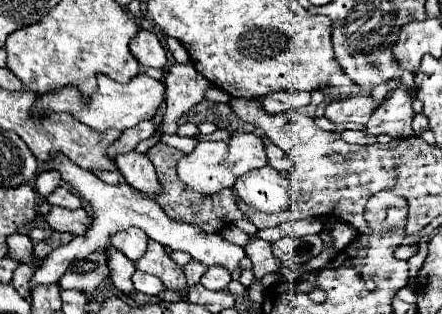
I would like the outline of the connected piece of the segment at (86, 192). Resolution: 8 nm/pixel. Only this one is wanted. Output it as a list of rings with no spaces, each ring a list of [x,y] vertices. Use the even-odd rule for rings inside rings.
[[[59,153],[51,155],[51,161],[45,163],[45,171],[59,171],[61,173],[61,179],[65,183],[69,183],[79,193],[79,197],[85,199],[91,205],[91,209],[93,209],[93,221],[89,225],[89,229],[85,231],[85,235],[77,235],[77,237],[71,239],[71,243],[53,249],[51,255],[47,255],[43,259],[43,263],[35,267],[35,273],[31,277],[31,289],[39,287],[39,285],[57,283],[61,279],[63,271],[67,271],[67,267],[69,267],[71,261],[85,259],[93,251],[103,251],[109,245],[109,237],[111,235],[115,235],[119,231],[125,231],[129,227],[143,229],[153,241],[157,241],[157,243],[161,243],[165,247],[171,247],[171,249],[185,251],[195,261],[201,261],[207,267],[211,267],[211,265],[223,265],[229,271],[233,271],[233,269],[239,267],[239,261],[245,257],[243,247],[225,241],[219,233],[207,235],[205,231],[199,231],[199,227],[195,227],[195,225],[189,225],[189,223],[183,223],[183,221],[173,221],[173,219],[169,219],[161,211],[161,207],[151,197],[145,197],[143,193],[135,191],[131,185],[127,185],[127,183],[107,185],[101,179],[97,179],[91,171],[81,169],[79,165],[71,163],[67,157],[63,157]]]

